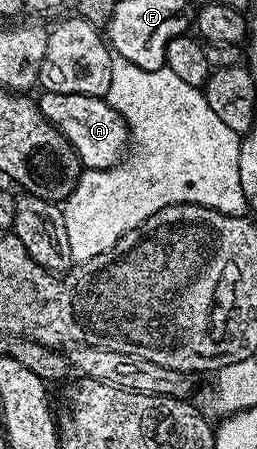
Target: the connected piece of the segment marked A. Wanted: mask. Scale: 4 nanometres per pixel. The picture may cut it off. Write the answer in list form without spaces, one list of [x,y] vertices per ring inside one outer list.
[[[44,90],[38,98],[42,116],[70,140],[76,155],[80,157],[80,165],[88,172],[107,172],[111,166],[117,165],[125,157],[130,146],[128,125],[124,118],[104,98],[94,96],[78,96],[66,92],[50,92]]]

